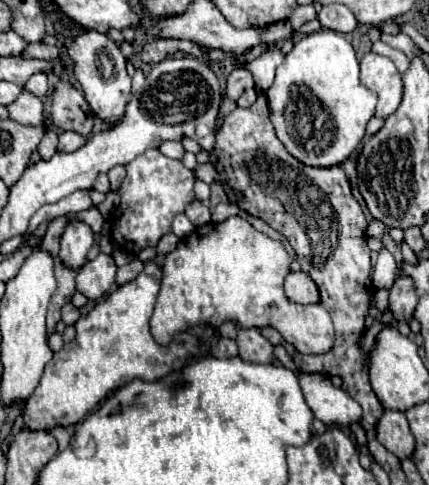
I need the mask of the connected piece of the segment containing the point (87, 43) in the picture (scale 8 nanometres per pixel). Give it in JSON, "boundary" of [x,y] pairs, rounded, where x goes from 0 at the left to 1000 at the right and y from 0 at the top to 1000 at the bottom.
{"boundary":[[[154,62],[154,70],[163,74],[154,87],[159,99],[159,115],[172,124],[168,144],[182,161],[182,169],[191,173],[191,190],[214,223],[214,231],[238,243],[252,260],[270,260],[270,252],[280,243],[289,243],[289,227],[294,214],[303,210],[303,157],[294,148],[294,124],[280,107],[280,99],[247,74],[219,62]]]}

